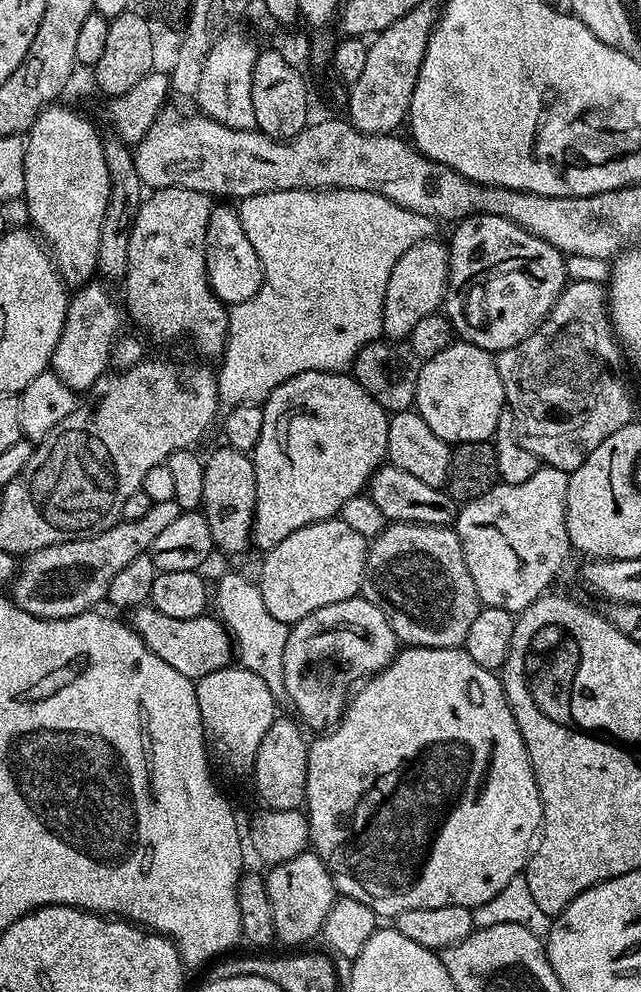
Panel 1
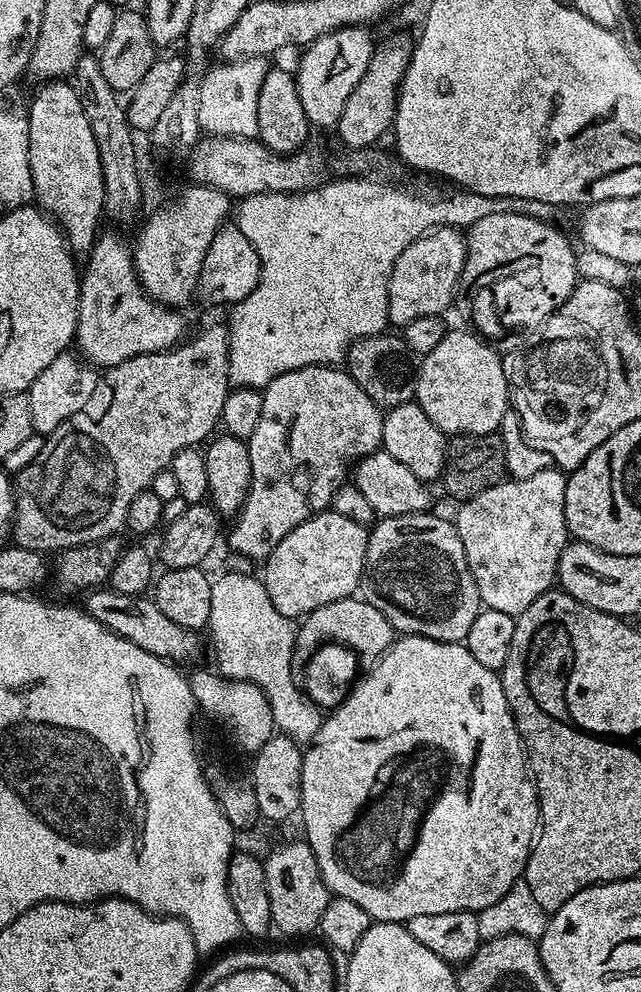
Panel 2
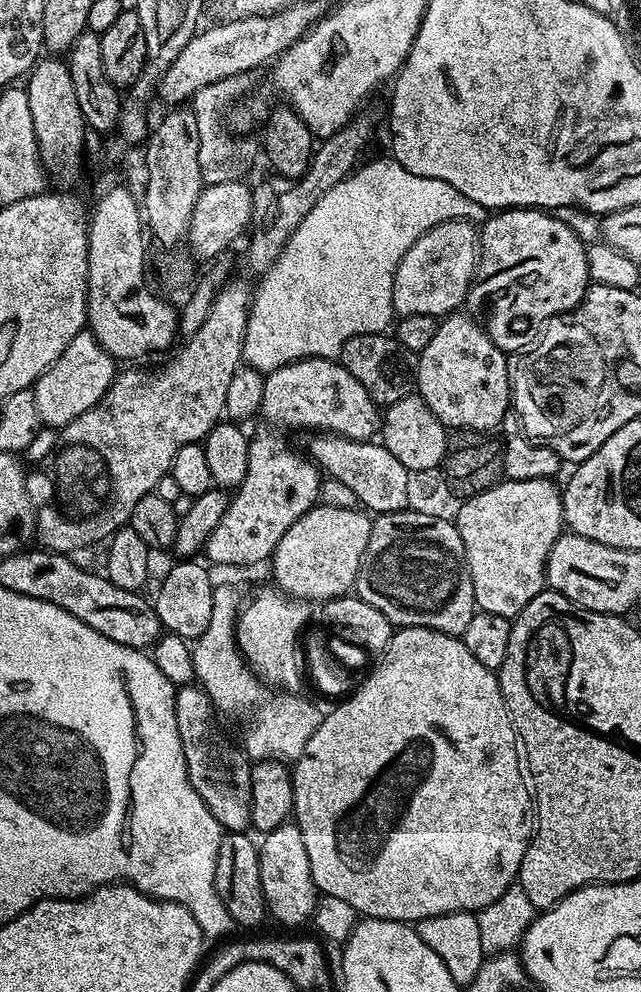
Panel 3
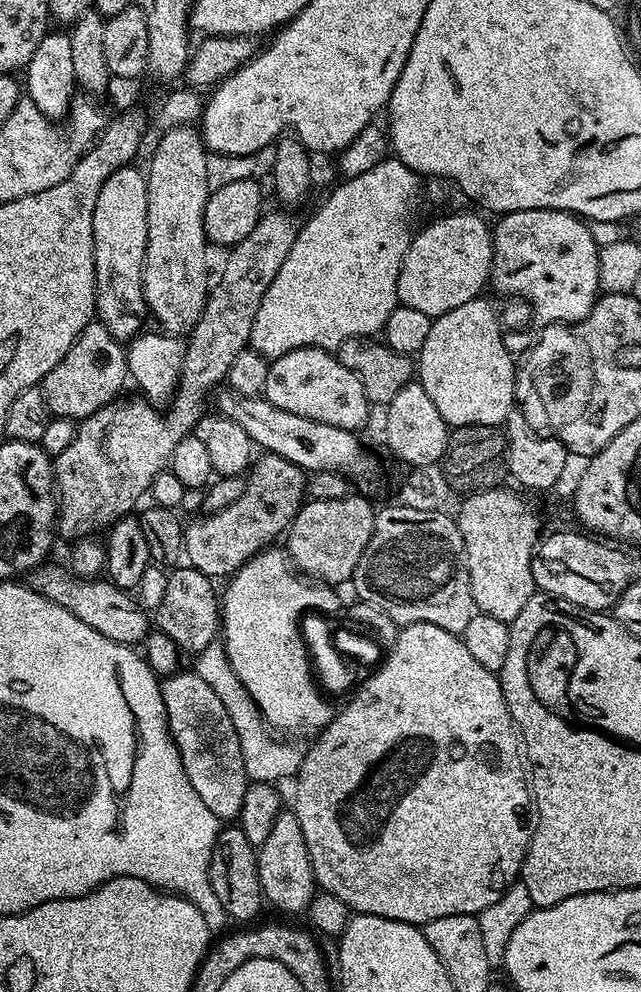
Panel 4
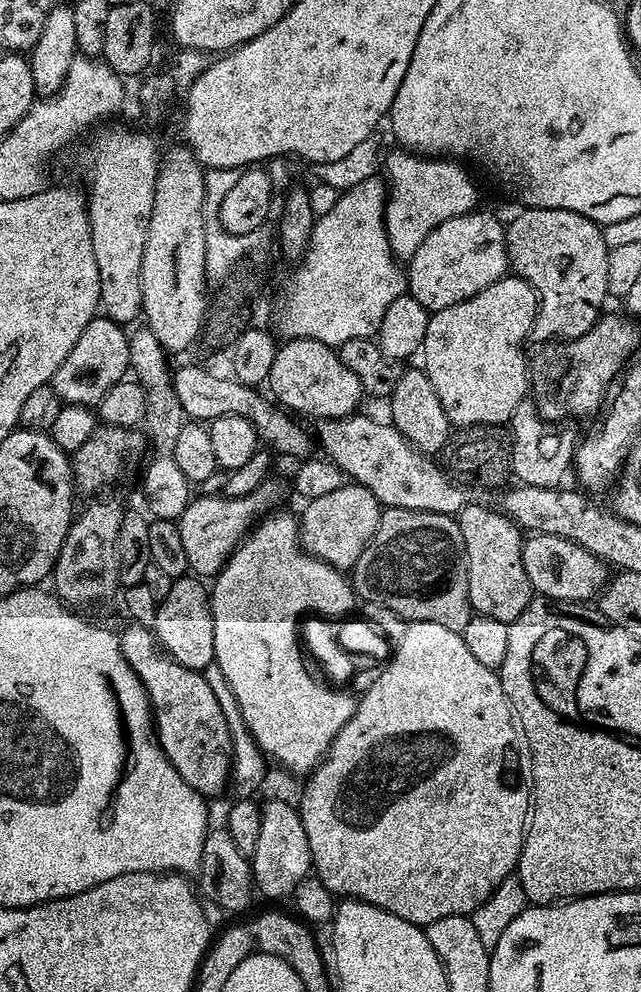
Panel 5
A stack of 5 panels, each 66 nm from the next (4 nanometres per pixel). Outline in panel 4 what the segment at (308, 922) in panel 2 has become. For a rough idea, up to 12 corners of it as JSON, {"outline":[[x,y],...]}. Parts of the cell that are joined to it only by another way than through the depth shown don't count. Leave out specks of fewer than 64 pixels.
{"outline":[[281,811],[256,865],[265,901],[303,913],[318,885],[295,811]]}

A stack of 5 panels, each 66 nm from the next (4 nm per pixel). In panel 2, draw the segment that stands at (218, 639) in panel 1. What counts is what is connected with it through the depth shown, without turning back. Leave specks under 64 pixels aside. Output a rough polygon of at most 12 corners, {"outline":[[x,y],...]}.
{"outline":[[101,586],[83,611],[158,658],[185,666],[201,633],[147,595]]}

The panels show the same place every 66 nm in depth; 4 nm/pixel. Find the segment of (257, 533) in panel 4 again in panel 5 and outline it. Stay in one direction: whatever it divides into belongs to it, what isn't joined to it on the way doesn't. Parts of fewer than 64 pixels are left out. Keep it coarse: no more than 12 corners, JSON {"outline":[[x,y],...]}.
{"outline":[[264,480],[245,496],[196,496],[178,519],[186,562],[215,578],[280,500]]}

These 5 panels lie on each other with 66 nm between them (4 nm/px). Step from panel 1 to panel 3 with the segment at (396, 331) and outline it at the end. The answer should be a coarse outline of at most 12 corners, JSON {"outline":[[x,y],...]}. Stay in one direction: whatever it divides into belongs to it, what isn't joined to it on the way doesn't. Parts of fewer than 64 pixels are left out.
{"outline":[[471,220],[436,224],[394,274],[393,313],[443,318],[469,299]]}

